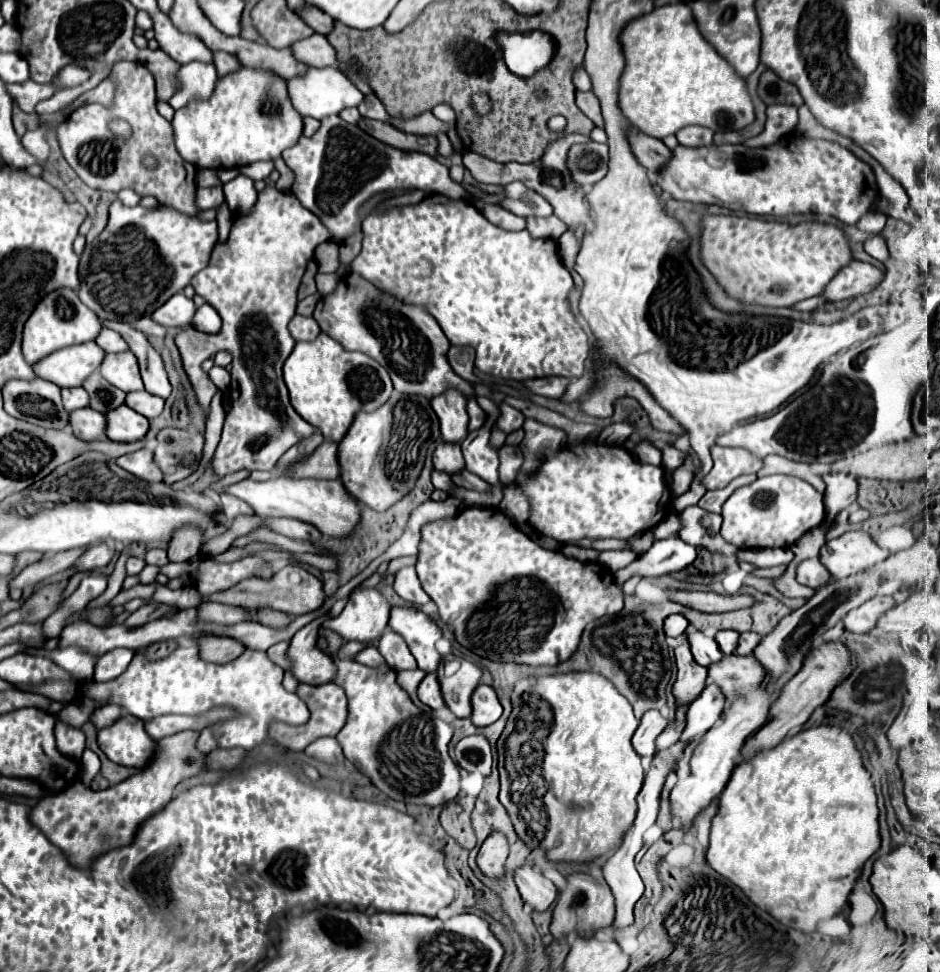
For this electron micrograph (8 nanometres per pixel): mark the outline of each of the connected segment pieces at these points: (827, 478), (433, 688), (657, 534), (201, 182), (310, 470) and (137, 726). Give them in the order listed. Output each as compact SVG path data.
M827 471L821 475L827 491L825 491L825 513L827 513L827 523L833 523L837 513L849 505L855 503L857 499L857 481L845 473L833 473Z
M427 673L423 677L423 681L419 683L419 699L421 699L421 703L425 703L431 709L439 709L445 705L435 673Z
M672 513L665 517L658 525L655 525L655 527L651 529L651 533L653 533L655 539L667 539L667 537L671 537L671 535L677 535L679 529L681 529L679 516L676 513Z
M199 169L199 173L197 173L197 185L199 187L215 187L219 183L221 181L219 181L215 169Z
M325 441L319 445L317 453L313 453L307 461L301 465L293 465L293 479L303 479L303 477L323 477L323 479L339 479L341 469L339 469L339 459L337 459L337 443Z
M123 715L119 717L111 727L105 727L99 731L99 747L103 749L103 753L115 761L117 765L125 765L125 767L137 767L143 769L145 765L149 765L153 761L153 757L159 751L159 745L145 733L145 723L133 715Z

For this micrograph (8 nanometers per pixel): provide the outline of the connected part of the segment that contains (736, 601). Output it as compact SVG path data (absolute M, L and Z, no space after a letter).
M665 589L669 599L689 605L691 609L703 613L717 613L717 611L735 611L753 605L755 597L751 595L719 595L713 591L679 591L679 589Z

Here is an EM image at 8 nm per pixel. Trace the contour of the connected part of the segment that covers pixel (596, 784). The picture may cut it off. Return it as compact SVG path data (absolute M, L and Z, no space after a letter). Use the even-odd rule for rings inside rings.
M593 671L521 677L513 685L511 701L513 711L507 725L513 737L521 737L521 725L525 725L525 729L541 729L541 733L545 733L545 737L541 737L541 749L545 749L541 769L545 769L545 781L549 781L549 789L545 789L545 793L533 793L533 789L521 789L521 785L509 777L509 769L499 765L499 801L509 811L519 837L529 847L543 847L551 861L591 861L613 851L623 831L635 821L635 797L645 783L641 757L631 747L631 737L639 725L631 703L613 687L609 679ZM563 801L573 801L575 805L569 807Z

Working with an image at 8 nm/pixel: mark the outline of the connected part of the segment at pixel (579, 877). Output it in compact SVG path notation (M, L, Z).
M587 873L567 875L567 887L559 893L559 901L553 909L551 933L553 937L569 933L595 933L615 921L615 897L603 877L591 877Z

